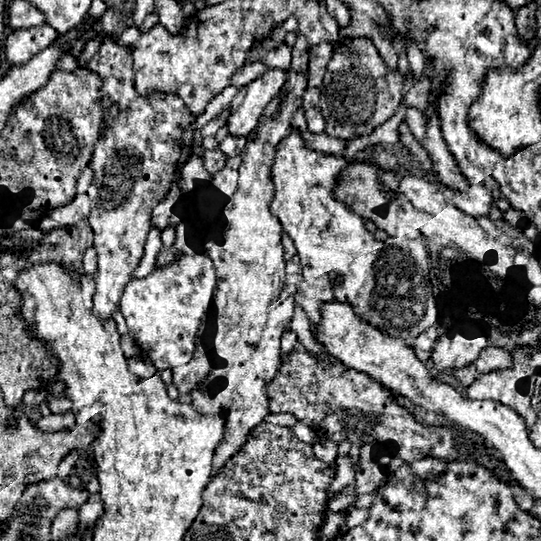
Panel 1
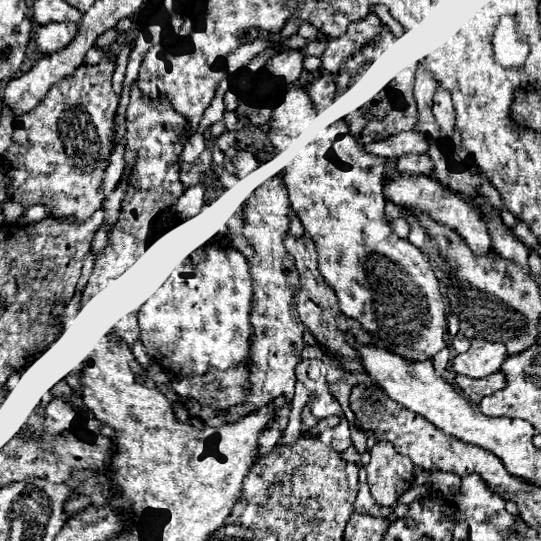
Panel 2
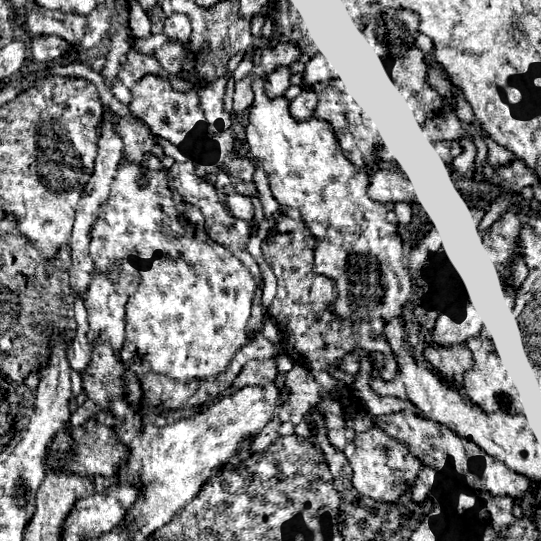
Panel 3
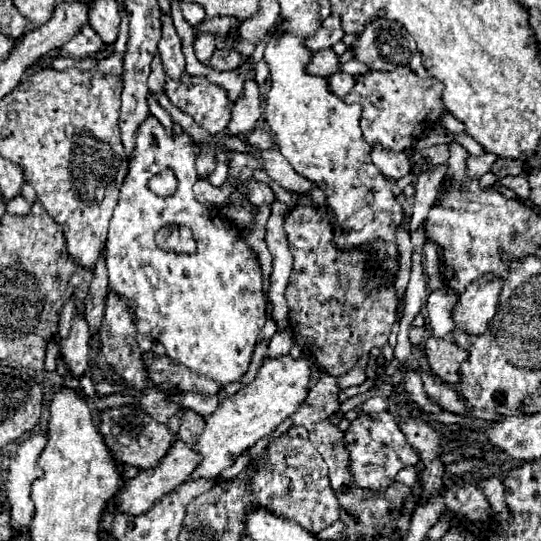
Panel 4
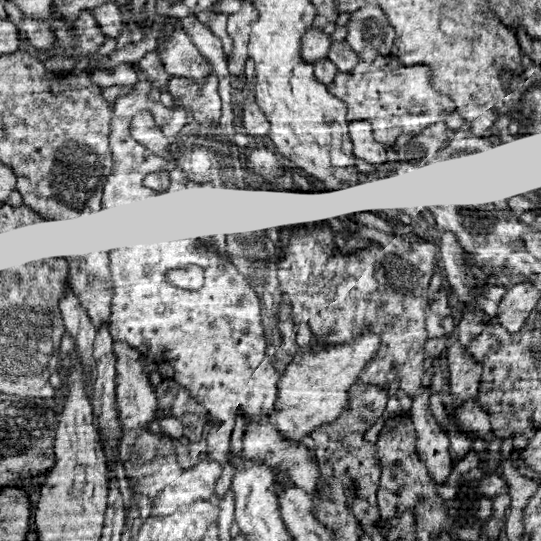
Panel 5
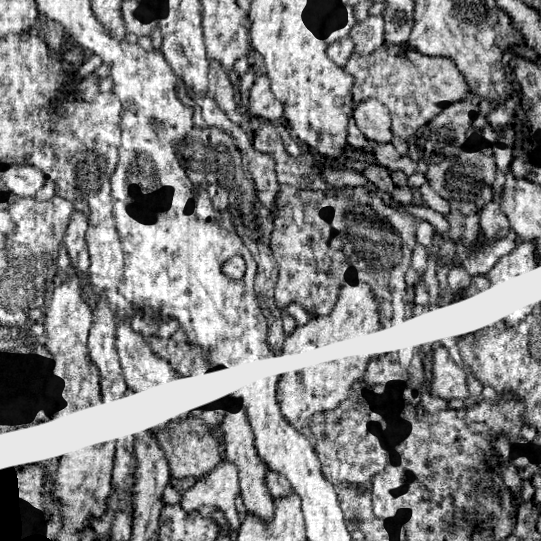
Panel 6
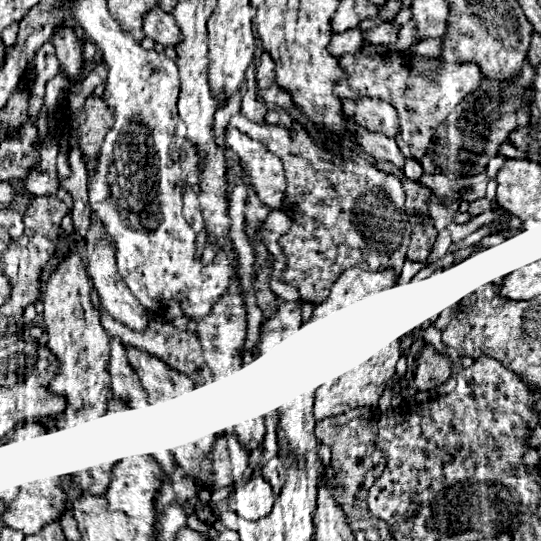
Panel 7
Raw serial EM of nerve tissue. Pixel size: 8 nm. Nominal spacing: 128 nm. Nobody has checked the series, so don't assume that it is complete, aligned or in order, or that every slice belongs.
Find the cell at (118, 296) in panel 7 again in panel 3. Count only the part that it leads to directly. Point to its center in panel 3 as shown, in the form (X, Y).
(33, 154)

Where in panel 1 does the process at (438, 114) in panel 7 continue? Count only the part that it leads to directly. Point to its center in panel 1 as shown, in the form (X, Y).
(360, 91)

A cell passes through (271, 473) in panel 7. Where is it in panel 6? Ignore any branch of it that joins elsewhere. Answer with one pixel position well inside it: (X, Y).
(275, 485)

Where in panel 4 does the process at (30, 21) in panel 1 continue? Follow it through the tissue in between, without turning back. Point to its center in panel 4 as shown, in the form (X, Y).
(104, 17)

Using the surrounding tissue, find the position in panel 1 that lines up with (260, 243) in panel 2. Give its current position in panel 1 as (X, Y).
(242, 240)

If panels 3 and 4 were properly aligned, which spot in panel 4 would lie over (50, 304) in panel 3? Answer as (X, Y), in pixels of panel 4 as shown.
(66, 300)

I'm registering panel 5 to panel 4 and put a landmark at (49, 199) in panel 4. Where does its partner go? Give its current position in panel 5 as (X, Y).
(25, 201)

